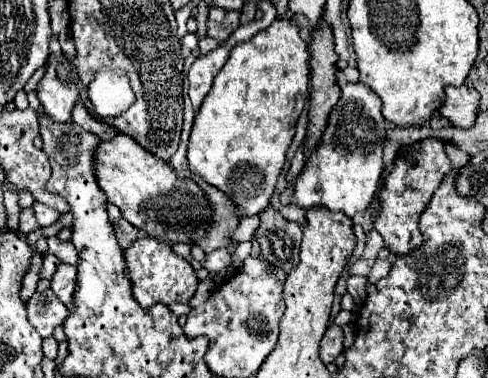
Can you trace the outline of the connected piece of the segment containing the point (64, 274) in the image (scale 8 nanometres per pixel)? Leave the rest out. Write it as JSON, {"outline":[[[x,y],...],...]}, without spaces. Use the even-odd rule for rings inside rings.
{"outline":[[[60,263],[54,277],[52,277],[52,287],[50,287],[58,299],[62,299],[62,303],[66,303],[66,307],[70,307],[70,311],[74,309],[74,301],[72,301],[72,293],[76,289],[76,267],[74,265],[66,265]]]}

